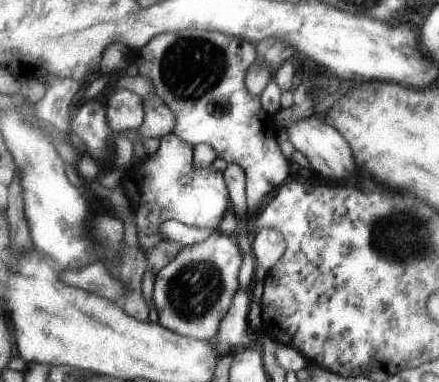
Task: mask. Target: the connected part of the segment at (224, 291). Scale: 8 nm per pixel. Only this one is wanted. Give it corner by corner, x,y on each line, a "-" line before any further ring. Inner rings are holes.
212,230
205,241
183,246
154,277
153,299
158,311
159,323
167,329
175,330
178,334
212,341
228,309
232,307
233,296
240,289
239,273
243,263
244,259
234,236
226,236
219,230

